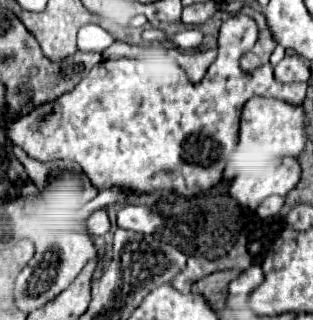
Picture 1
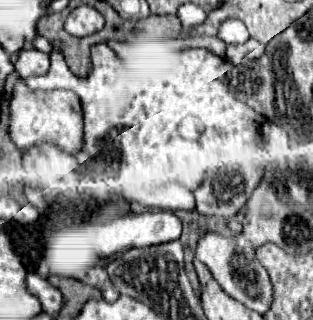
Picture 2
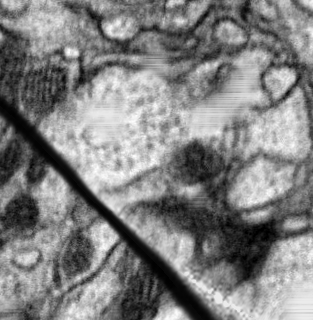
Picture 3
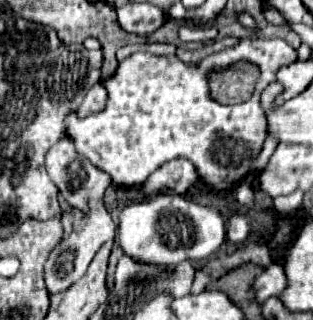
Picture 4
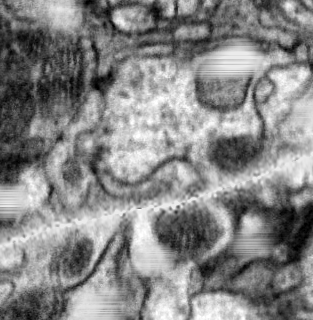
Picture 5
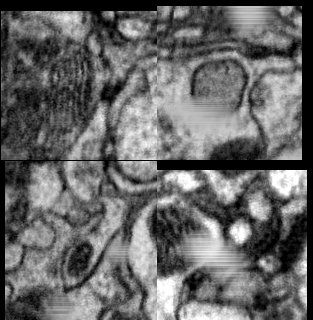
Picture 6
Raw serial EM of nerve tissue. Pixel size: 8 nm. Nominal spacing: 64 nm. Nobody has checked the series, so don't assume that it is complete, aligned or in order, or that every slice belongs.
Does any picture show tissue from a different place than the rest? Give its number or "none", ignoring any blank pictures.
none

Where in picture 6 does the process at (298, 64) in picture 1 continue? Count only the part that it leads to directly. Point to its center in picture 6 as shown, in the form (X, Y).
(278, 111)

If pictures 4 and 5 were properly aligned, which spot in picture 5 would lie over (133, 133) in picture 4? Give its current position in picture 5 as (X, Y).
(126, 134)

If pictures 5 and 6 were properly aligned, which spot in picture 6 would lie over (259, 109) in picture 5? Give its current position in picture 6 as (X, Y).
(255, 113)

